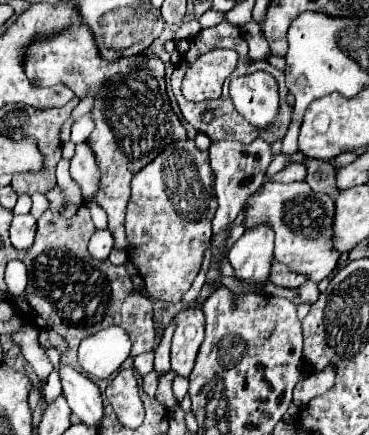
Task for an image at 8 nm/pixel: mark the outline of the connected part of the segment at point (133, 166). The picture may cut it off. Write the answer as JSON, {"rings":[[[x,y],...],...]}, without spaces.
{"rings":[[[82,24],[70,26],[70,30],[54,34],[54,38],[30,42],[30,46],[26,48],[24,70],[30,82],[36,82],[38,86],[64,84],[72,92],[76,92],[78,98],[84,98],[88,90],[96,90],[96,102],[92,110],[96,128],[88,140],[102,174],[96,202],[108,214],[108,230],[114,236],[116,248],[126,250],[124,214],[130,200],[132,176],[148,162],[152,162],[158,152],[162,152],[170,142],[174,142],[176,138],[188,138],[184,126],[170,108],[162,60],[158,60],[156,56],[132,56],[106,62],[98,56],[90,28]]]}

